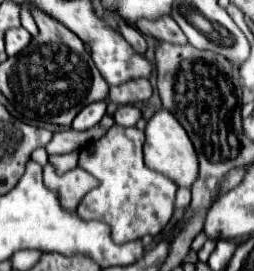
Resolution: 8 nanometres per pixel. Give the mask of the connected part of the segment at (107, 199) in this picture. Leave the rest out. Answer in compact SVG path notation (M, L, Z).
M112 126L106 136L94 144L88 144L80 150L80 168L90 172L100 180L100 186L90 190L80 206L78 216L82 220L102 220L110 226L110 236L114 242L130 242L140 240L142 236L158 236L170 222L174 212L174 194L176 184L152 172L142 158L144 146L144 132L138 128L124 128Z

